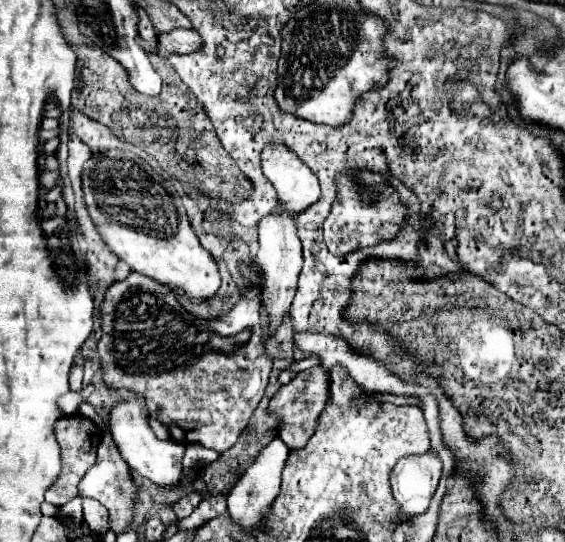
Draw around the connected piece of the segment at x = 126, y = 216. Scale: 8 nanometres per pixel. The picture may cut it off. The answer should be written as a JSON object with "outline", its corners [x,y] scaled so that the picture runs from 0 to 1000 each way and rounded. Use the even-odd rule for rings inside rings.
{"outline":[[[195,277],[188,288],[163,288],[145,314],[145,343],[149,365],[156,376],[156,391],[177,424],[181,443],[195,454],[195,461],[219,480],[237,502],[248,502],[304,535],[319,535],[343,561],[358,561],[375,554],[389,531],[389,502],[382,480],[365,465],[343,432],[329,387],[322,380],[322,365],[312,354],[308,339],[294,332],[280,314],[273,314],[258,295],[234,280]]]}

